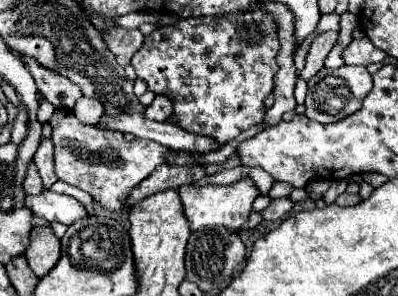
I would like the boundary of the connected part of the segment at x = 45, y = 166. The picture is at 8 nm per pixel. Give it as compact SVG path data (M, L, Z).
M51 139L41 141L41 145L33 157L33 163L39 169L39 175L43 179L43 187L49 189L57 181L57 175L53 171L53 143L51 143Z

